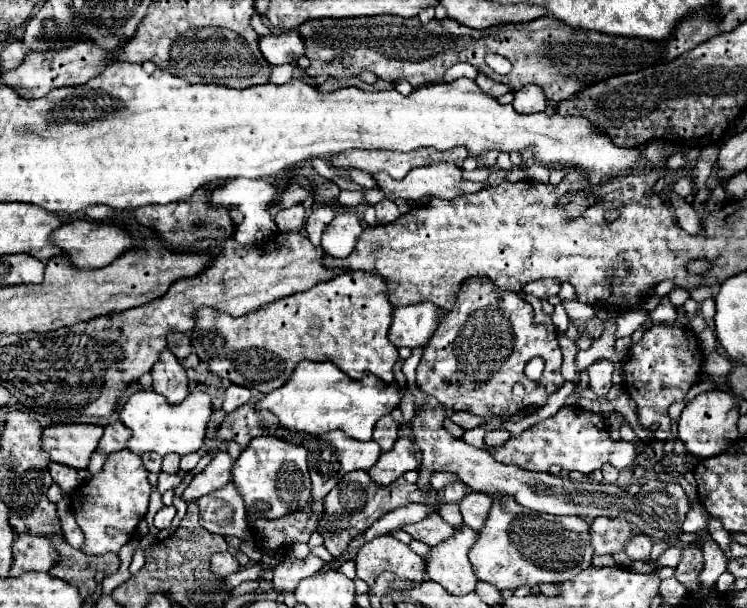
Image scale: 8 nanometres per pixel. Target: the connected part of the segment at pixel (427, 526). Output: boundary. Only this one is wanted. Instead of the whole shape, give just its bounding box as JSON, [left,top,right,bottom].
[403,514,453,546]

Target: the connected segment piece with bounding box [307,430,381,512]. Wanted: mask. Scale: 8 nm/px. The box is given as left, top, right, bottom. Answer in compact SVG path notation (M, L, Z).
M325 432L321 436L313 436L307 444L309 450L309 472L311 472L311 482L313 482L313 508L319 512L323 508L323 496L335 488L335 484L349 472L353 470L369 470L381 454L381 448L375 440L369 442L359 442L353 440L349 436L345 436L345 432Z

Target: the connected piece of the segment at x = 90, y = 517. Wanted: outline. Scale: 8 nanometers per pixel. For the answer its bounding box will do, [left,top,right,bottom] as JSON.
[73,450,151,554]

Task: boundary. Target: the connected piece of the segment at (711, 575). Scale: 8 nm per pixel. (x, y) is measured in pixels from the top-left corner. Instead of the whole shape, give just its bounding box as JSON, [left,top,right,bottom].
[699,534,729,588]

